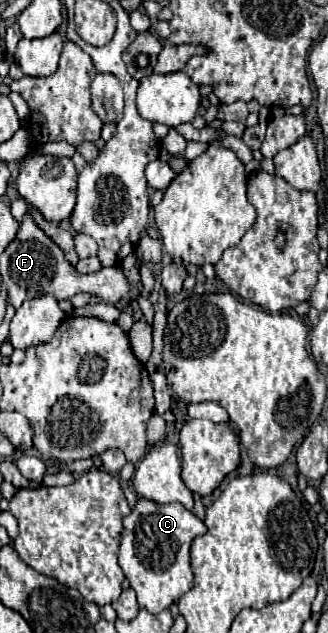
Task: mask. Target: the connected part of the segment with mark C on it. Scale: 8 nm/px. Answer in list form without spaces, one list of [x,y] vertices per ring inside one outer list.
[[[146,498],[136,502],[130,516],[124,518],[118,564],[132,590],[136,590],[140,608],[158,614],[192,588],[194,576],[190,568],[190,544],[204,532],[204,522],[178,502],[156,504]]]

